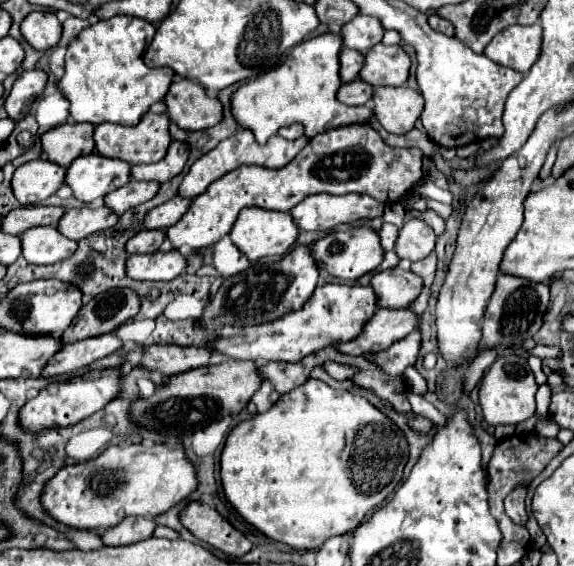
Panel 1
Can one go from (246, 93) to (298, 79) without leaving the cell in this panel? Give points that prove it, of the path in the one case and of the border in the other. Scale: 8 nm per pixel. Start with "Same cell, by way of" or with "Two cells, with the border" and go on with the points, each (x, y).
Same cell, by way of (270, 91), (303, 88)

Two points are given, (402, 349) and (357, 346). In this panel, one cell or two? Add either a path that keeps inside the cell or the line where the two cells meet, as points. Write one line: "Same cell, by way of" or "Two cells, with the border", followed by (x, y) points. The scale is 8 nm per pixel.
Two cells, with the border (361, 358), (364, 353), (380, 352), (387, 349), (393, 342), (401, 340), (408, 333), (411, 333), (412, 329), (419, 326)

